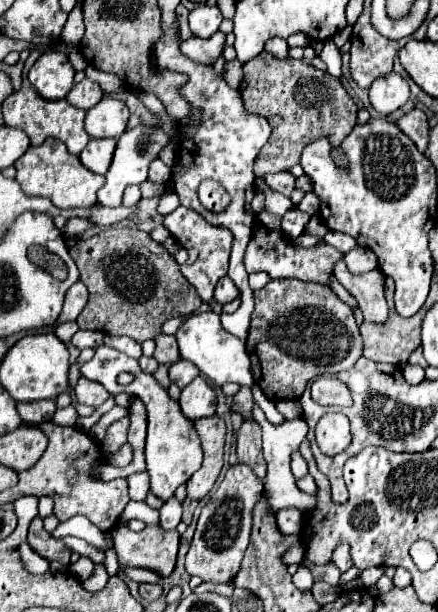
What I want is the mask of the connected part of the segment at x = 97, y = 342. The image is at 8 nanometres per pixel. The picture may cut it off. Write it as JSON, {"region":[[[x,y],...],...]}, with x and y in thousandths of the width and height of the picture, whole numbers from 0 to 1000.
{"region":[[[180,538],[164,552],[164,562],[180,572],[194,569],[219,570],[235,562],[235,552],[235,542]]]}

